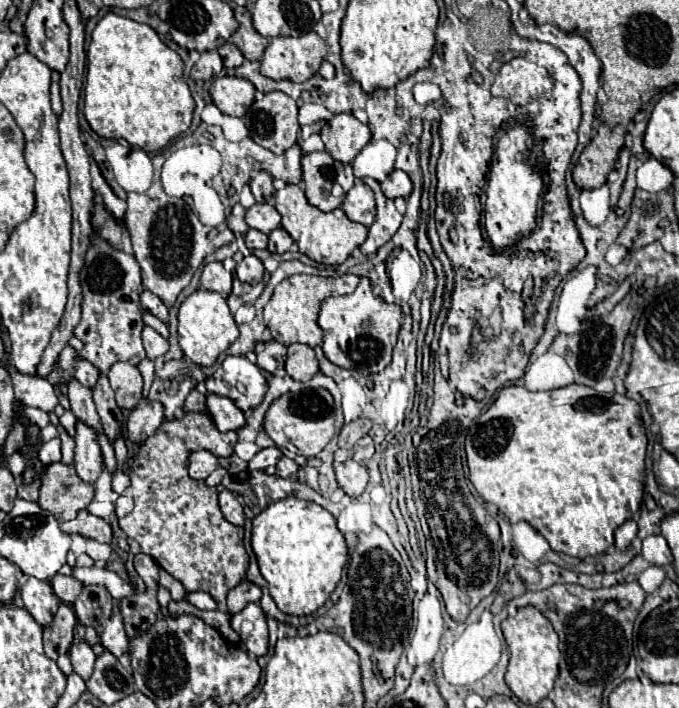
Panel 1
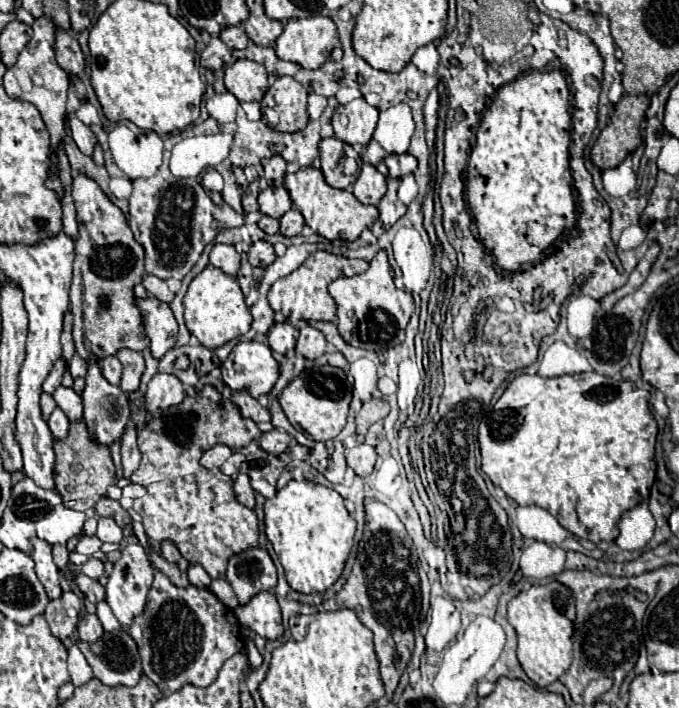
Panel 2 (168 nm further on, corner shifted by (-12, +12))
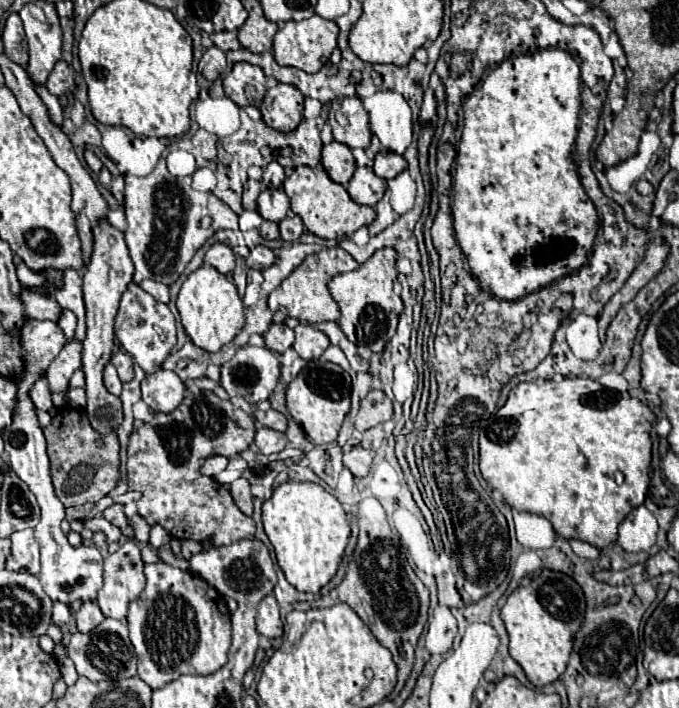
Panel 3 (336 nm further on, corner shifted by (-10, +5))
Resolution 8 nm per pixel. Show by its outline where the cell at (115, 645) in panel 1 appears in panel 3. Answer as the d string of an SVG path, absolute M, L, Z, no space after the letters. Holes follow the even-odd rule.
M132 539L124 541L116 553L108 553L104 557L104 587L98 591L98 603L100 603L100 609L106 617L114 617L120 621L126 619L130 601L138 599L138 595L142 593L142 589L146 585L142 567L144 567L144 563L140 557L140 547Z

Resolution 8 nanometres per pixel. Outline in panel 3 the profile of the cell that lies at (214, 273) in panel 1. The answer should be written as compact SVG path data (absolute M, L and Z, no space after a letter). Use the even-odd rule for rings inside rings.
M214 243L208 251L206 251L206 257L204 261L208 265L212 265L214 269L218 269L220 273L228 275L232 269L234 269L234 253L228 245L224 243Z

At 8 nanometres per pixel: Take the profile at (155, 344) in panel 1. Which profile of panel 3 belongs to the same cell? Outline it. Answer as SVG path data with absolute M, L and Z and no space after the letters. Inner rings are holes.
M130 283L120 299L120 309L114 323L114 337L124 347L124 351L132 355L134 363L140 365L144 373L154 373L160 369L160 365L176 345L176 321L168 305L158 303L142 287Z

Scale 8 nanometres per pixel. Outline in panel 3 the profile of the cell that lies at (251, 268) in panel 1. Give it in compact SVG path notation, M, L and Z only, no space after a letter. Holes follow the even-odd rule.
M258 245L258 247L254 247L248 257L246 257L246 265L252 267L252 269L262 271L262 269L270 267L270 265L274 263L274 259L276 259L276 257L274 257L272 249L268 249L266 245Z

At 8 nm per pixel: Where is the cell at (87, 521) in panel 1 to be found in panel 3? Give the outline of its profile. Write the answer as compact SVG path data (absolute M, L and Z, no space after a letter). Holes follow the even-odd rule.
M110 505L108 509L104 509L104 513L102 513L112 525L116 525L116 527L120 527L122 531L128 527L128 519L126 519L126 515L124 515L124 507L122 505Z

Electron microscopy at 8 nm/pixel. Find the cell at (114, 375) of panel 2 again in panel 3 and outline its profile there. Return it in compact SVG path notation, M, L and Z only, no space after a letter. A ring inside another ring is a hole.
M106 363L102 377L104 377L104 387L106 387L112 395L118 397L118 395L122 393L122 381L118 379L118 373L116 373L116 369L114 369L112 363Z

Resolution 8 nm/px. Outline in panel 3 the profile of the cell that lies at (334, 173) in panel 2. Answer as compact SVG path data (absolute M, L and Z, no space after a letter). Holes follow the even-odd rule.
M332 141L330 145L324 145L322 149L322 165L326 169L326 173L330 175L332 181L346 185L350 181L350 177L354 175L356 169L356 161L352 157L350 147Z

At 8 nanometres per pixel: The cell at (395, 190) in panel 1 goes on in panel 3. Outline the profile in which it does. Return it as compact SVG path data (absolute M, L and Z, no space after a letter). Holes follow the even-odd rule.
M382 151L374 157L374 173L382 179L394 179L406 169L406 165L406 159L402 155L394 155L394 151Z

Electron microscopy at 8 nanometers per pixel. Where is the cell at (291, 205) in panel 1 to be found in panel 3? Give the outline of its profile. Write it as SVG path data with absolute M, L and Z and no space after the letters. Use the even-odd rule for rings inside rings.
M296 167L294 173L284 181L284 191L290 197L292 211L302 217L310 233L322 239L344 239L356 229L370 225L376 217L376 211L372 207L354 203L346 187L334 183L322 167Z

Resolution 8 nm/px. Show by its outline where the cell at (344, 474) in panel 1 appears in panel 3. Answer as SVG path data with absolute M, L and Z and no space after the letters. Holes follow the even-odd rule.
M356 445L350 453L344 455L344 465L352 471L354 477L366 477L374 461L374 451Z

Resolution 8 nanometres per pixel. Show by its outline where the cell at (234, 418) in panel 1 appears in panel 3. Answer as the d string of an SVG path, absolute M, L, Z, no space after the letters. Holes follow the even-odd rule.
M270 409L266 413L258 411L258 421L264 425L264 427L270 427L270 429L276 429L276 431L286 431L288 427L288 419L276 411L276 409Z

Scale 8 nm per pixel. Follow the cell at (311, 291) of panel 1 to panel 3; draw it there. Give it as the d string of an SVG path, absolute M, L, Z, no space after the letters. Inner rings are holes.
M340 247L322 249L318 253L312 253L270 293L268 307L270 307L270 311L282 311L282 313L286 313L286 315L290 315L302 323L338 321L340 309L328 291L328 281L334 275L338 275L342 271L352 271L356 267L358 267L358 263L352 259L352 255Z

